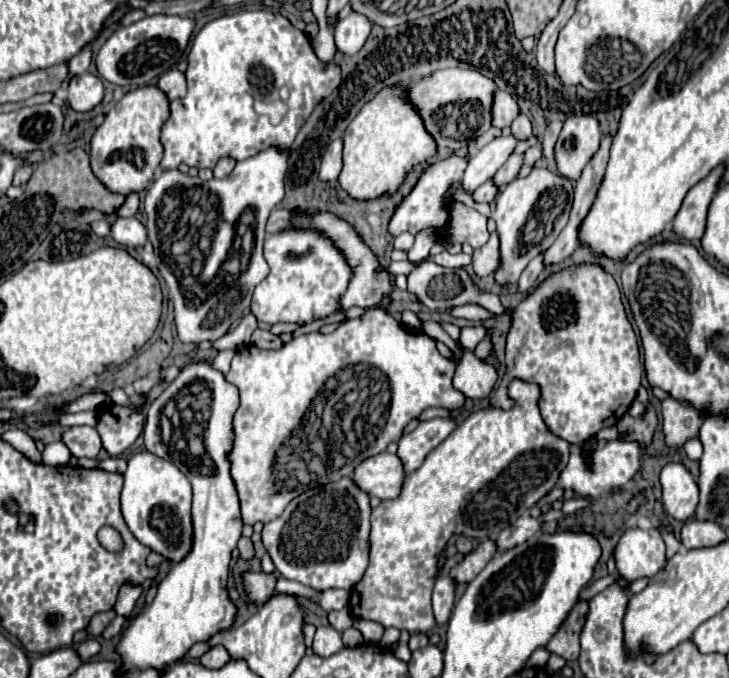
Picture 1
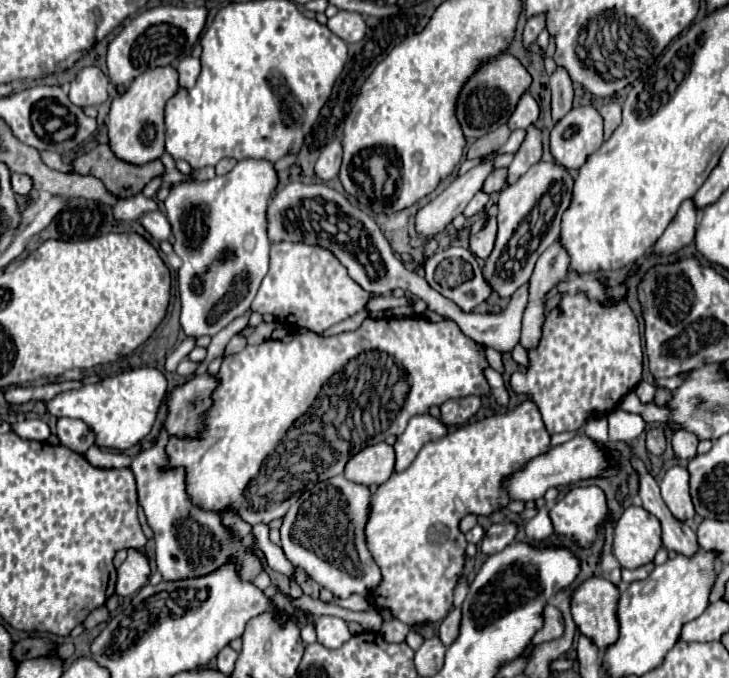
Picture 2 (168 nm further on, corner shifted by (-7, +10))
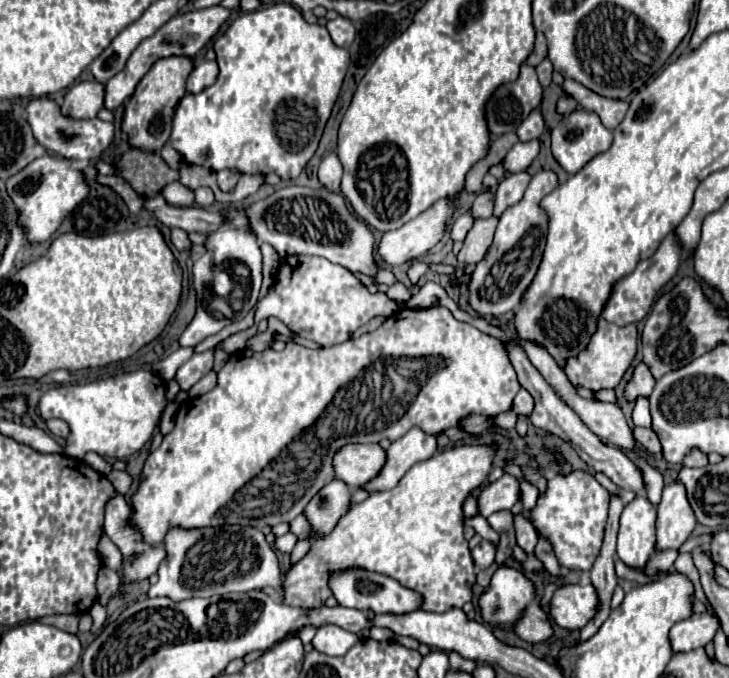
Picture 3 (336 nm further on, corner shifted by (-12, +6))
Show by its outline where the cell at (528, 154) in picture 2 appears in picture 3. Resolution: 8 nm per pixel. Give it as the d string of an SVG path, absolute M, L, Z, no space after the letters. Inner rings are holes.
M522 170L522 172L506 174L506 178L500 180L500 184L496 188L494 216L500 216L506 208L510 208L512 204L516 204L524 196L524 190L526 190L530 178L532 178L530 172L528 170Z

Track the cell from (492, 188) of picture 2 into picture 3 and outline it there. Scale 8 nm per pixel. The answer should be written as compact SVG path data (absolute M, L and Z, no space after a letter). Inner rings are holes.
M484 190L476 196L472 204L472 214L476 218L490 218L494 212L494 194L490 190Z

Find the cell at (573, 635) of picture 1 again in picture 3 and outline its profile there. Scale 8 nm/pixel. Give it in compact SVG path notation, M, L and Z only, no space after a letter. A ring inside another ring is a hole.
M530 604L524 618L520 618L520 622L516 622L514 632L530 642L530 644L538 644L538 642L548 642L554 634L552 624L550 624L550 616L542 610L542 606L538 604Z

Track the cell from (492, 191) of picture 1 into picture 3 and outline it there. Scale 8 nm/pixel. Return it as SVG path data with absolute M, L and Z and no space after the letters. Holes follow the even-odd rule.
M468 210L468 212L460 214L460 216L454 220L452 228L450 228L450 236L452 236L452 240L464 240L464 238L466 238L466 234L468 234L468 230L470 230L472 226L474 226L472 210Z

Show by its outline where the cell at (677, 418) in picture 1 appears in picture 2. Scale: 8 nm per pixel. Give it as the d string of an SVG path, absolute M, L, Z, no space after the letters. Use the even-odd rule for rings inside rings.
M677 430L673 434L673 450L679 458L687 458L687 460L695 458L697 456L697 442L699 442L697 436L687 430Z

